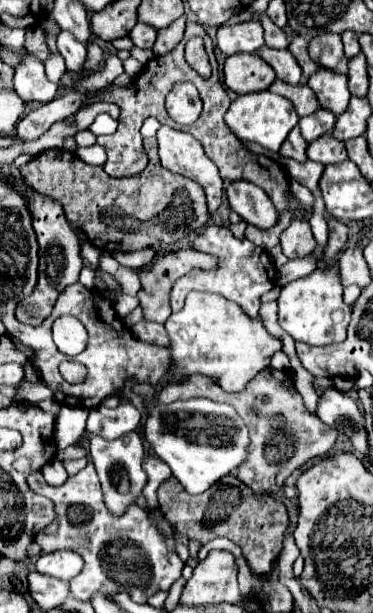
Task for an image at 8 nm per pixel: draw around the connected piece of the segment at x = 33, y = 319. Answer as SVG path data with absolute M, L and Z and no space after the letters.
M16 184L16 188L28 198L28 206L30 206L30 212L32 212L32 226L36 230L38 244L40 244L38 284L36 284L32 296L24 298L24 302L20 302L16 306L16 316L18 316L18 322L22 322L22 324L40 326L50 316L50 310L54 308L54 302L58 300L58 294L62 294L62 290L66 286L70 286L70 284L74 284L78 280L78 274L80 274L80 270L84 266L82 256L80 256L80 238L68 226L58 202L52 202L52 200L48 200L44 196L36 194L36 192L30 192L22 184L20 186Z

